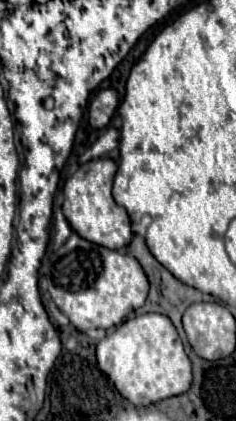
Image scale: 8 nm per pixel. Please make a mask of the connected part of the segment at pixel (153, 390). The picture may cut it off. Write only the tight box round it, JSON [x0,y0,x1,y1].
[97,313,191,405]

